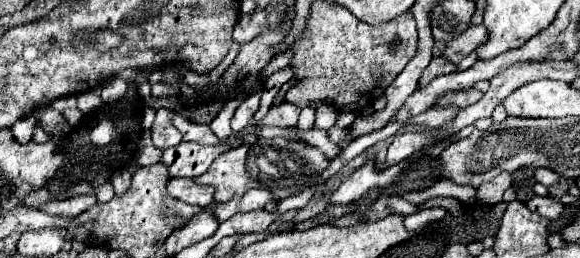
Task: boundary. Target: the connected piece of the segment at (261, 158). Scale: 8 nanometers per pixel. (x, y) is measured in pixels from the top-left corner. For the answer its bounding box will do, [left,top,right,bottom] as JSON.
[193,137,329,203]

